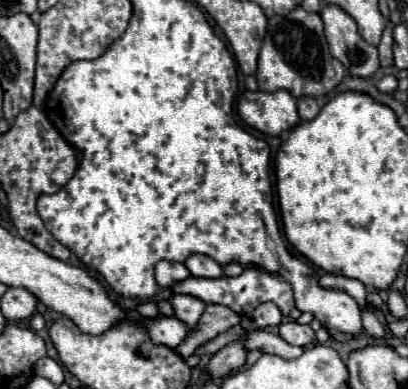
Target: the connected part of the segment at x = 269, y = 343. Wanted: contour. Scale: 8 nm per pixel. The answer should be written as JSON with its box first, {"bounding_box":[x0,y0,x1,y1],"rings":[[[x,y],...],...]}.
{"bounding_box":[245,331,301,359],"rings":[[[251,331],[245,335],[245,347],[249,351],[261,349],[263,353],[273,353],[283,359],[295,359],[301,355],[301,347],[293,347],[287,341],[283,341],[279,335],[267,333],[267,331]]]}

